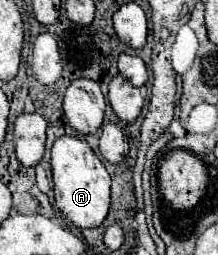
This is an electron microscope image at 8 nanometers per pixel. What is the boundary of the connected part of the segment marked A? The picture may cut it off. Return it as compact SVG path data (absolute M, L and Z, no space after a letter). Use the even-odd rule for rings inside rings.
M60 136L52 146L54 198L60 212L78 228L100 226L110 208L110 174L102 160L92 152L90 144L76 136Z

